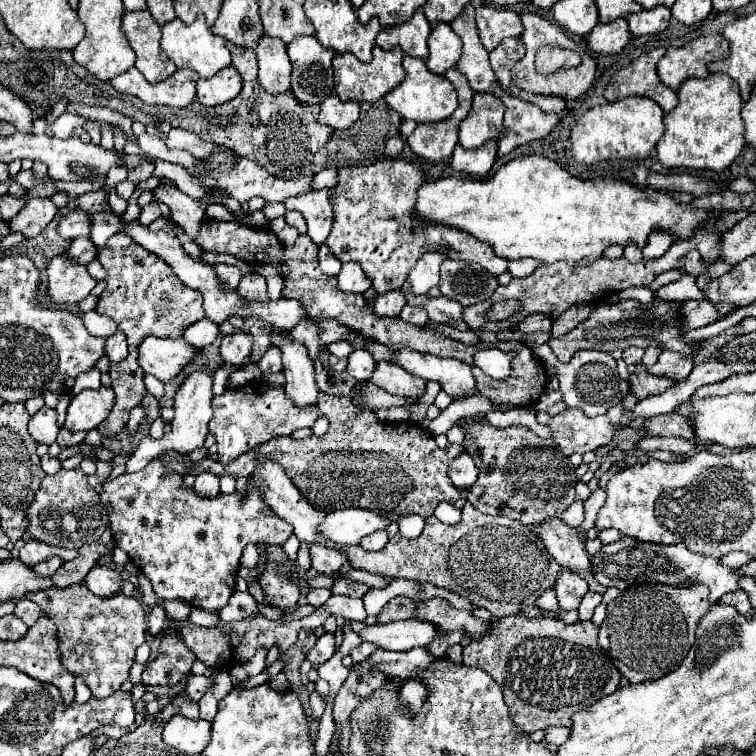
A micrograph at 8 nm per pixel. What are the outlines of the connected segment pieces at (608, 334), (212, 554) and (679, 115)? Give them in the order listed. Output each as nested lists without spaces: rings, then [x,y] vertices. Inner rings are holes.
[[[653,299],[651,305],[641,305],[639,301],[621,301],[615,305],[599,305],[591,311],[591,315],[579,323],[573,331],[569,331],[563,337],[551,337],[549,345],[557,359],[561,363],[567,363],[575,351],[581,349],[597,349],[611,353],[615,349],[627,349],[627,347],[659,347],[663,351],[675,351],[683,353],[683,357],[689,357],[695,353],[695,349],[701,347],[703,341],[683,341],[685,329],[681,325],[681,301],[663,301]]]
[[[153,459],[139,473],[125,473],[113,481],[105,481],[99,493],[103,507],[109,513],[109,527],[117,547],[121,547],[129,559],[149,577],[153,591],[159,599],[179,599],[187,601],[191,607],[201,607],[205,611],[217,613],[227,605],[231,593],[235,591],[235,575],[239,567],[239,557],[249,543],[275,543],[281,545],[293,533],[281,517],[267,511],[261,501],[261,493],[249,483],[247,499],[239,501],[239,495],[217,495],[213,499],[199,497],[193,489],[183,487],[183,479],[169,471],[159,459]]]
[[[711,73],[705,79],[687,79],[681,83],[681,87],[677,89],[677,97],[679,97],[679,105],[665,113],[665,133],[657,143],[657,153],[659,153],[659,161],[667,167],[667,169],[707,169],[713,173],[721,173],[725,171],[741,153],[743,145],[745,145],[745,137],[743,137],[743,121],[741,121],[741,107],[743,107],[743,99],[739,95],[739,87],[737,83],[723,73]]]

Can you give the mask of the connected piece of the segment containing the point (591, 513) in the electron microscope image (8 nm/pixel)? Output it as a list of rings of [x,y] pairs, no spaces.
[[[597,489],[597,491],[585,501],[585,519],[583,519],[583,523],[577,527],[579,533],[589,531],[589,529],[593,527],[595,517],[597,517],[597,511],[599,511],[599,507],[603,505],[603,501],[605,501],[605,491],[603,491],[603,489]]]

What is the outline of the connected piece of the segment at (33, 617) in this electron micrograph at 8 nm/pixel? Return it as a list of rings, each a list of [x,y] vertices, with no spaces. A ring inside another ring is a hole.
[[[19,599],[17,605],[15,605],[15,615],[17,615],[25,625],[31,627],[31,625],[39,619],[41,609],[39,609],[33,601],[29,601],[29,599]]]

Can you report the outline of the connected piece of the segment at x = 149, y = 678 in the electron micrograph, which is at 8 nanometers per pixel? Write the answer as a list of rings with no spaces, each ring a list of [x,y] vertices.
[[[175,623],[165,629],[165,635],[161,639],[159,655],[147,665],[143,671],[143,683],[145,685],[177,685],[189,671],[197,657],[183,645],[183,641],[177,635]]]

